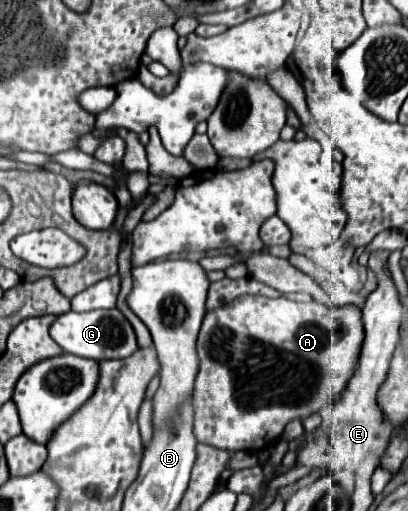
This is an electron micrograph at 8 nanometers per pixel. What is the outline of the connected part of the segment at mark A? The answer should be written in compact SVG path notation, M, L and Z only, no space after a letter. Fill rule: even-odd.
M241 296L235 298L233 302L221 306L221 310L213 310L205 316L199 338L197 338L197 352L199 352L199 374L195 380L195 436L199 442L215 446L215 448L223 448L223 450L261 450L261 448L269 448L277 436L281 436L283 428L287 422L291 420L303 420L315 412L319 412L323 406L335 402L341 392L343 386L349 382L349 378L353 376L353 372L357 370L357 362L361 356L361 342L365 340L365 328L361 324L361 308L355 304L347 304L347 306L325 306L319 302L295 302L289 300L285 296L279 298L267 298L267 296Z

